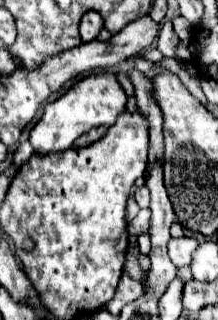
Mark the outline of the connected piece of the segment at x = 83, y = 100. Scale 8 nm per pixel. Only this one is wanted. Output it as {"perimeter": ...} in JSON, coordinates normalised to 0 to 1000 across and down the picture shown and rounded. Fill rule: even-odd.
{"perimeter":[[[528,228],[417,234],[381,253],[362,253],[353,266],[335,266],[261,316],[206,328],[197,366],[142,403],[133,447],[151,453],[170,484],[216,484],[243,472],[298,472],[298,466],[335,459],[335,447],[362,422],[417,409],[427,397],[454,397],[454,391],[509,397],[528,384],[537,359],[555,359],[555,347],[573,347],[573,322],[583,322],[583,297],[555,278]]]}

